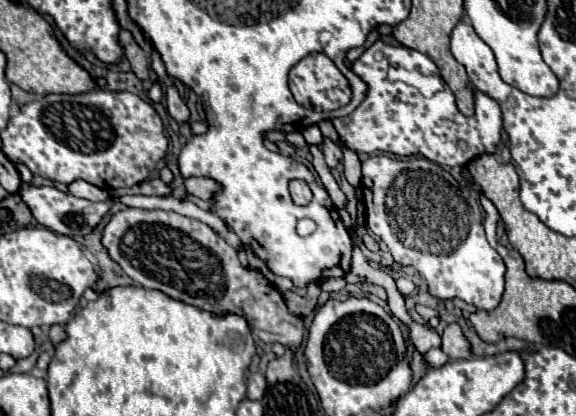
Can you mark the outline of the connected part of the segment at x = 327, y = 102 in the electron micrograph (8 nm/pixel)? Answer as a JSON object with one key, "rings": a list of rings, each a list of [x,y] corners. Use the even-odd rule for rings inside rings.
{"rings":[[[311,53],[289,71],[289,89],[301,107],[335,109],[351,99],[347,79],[323,53]]]}

